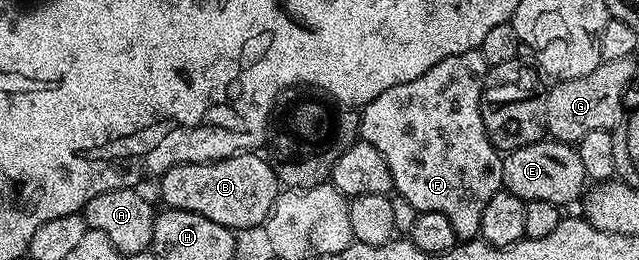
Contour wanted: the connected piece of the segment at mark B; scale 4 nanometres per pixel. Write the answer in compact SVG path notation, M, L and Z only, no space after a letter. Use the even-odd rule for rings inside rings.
M242 151L233 157L224 157L218 161L189 161L185 165L173 165L166 173L160 174L161 197L170 209L179 211L195 211L195 215L204 215L223 227L234 231L253 229L264 226L271 207L275 203L279 192L279 182L272 164L257 157L256 152Z

